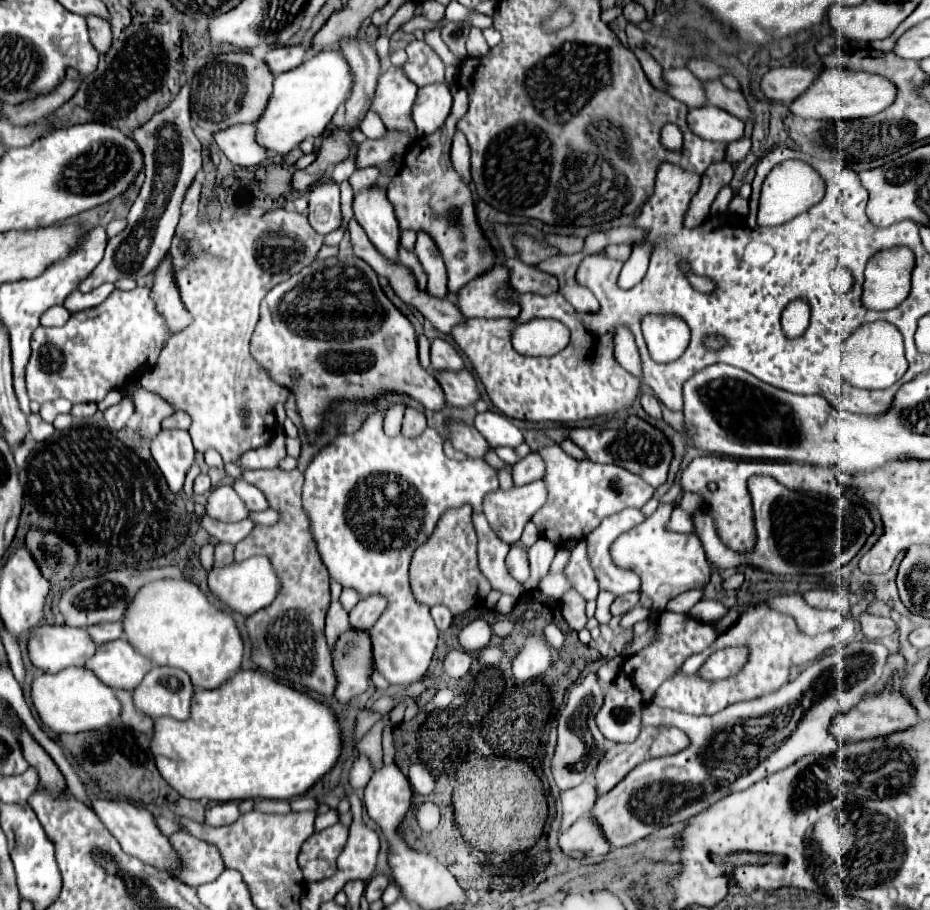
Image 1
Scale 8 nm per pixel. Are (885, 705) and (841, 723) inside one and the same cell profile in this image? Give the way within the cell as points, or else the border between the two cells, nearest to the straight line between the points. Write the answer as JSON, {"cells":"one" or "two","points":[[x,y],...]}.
{"cells":"one","points":[[864,720]]}

